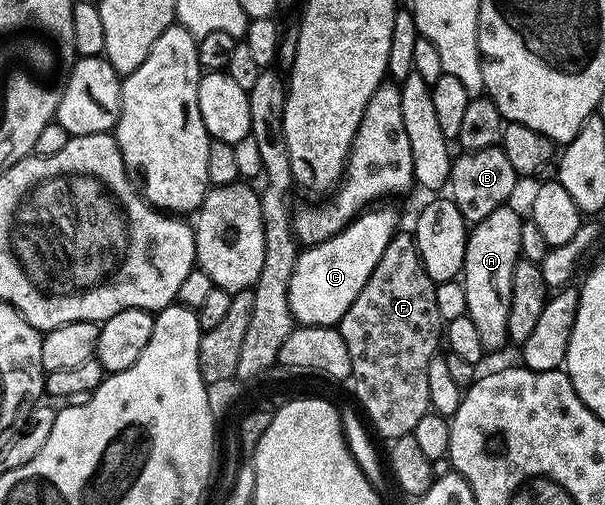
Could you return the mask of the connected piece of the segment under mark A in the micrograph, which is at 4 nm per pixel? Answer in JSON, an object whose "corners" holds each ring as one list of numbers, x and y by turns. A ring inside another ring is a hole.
{"corners":[[506,206,469,228,463,273,463,283,467,290,467,315,475,322,475,327,479,329,479,342,483,342,487,350,510,343,507,314,511,314,511,278,515,278,515,266,522,259,522,223,523,216,513,206]]}

